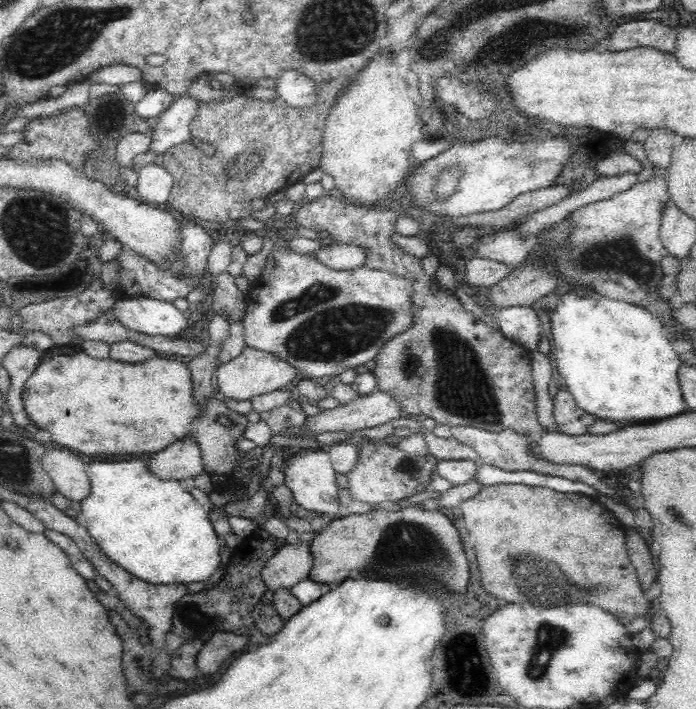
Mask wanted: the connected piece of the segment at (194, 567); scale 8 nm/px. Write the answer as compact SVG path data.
M142 460L99 462L86 468L90 492L80 502L81 522L110 561L148 585L188 585L207 581L220 564L220 545L202 506L178 481L162 482L146 473Z

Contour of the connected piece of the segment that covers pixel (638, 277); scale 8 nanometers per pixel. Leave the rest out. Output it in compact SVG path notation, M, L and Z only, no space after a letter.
M656 173L646 182L636 182L612 198L588 203L566 215L561 222L567 226L567 235L560 244L553 244L554 237L551 242L546 231L522 235L514 226L482 238L474 256L498 261L512 270L533 262L543 270L549 268L553 276L558 275L558 284L562 280L570 284L578 282L574 288L590 289L591 280L596 278L613 280L630 292L642 288L647 294L654 294L665 276L661 260L668 253L659 237L659 228L670 198L666 179Z

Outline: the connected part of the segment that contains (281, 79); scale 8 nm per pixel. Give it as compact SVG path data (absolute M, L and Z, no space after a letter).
M284 70L276 76L276 80L274 90L289 106L304 107L306 104L314 104L318 94L317 83L306 75L298 71Z

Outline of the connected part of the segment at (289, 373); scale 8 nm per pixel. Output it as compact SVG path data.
M244 346L241 354L226 363L219 364L214 376L216 395L221 399L250 400L254 396L268 394L291 387L299 374L291 364L267 352Z

